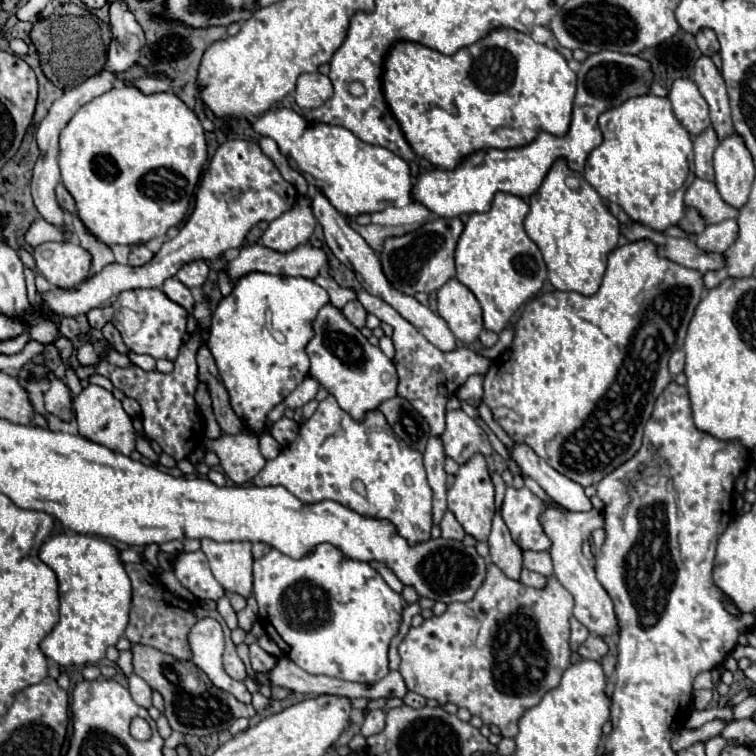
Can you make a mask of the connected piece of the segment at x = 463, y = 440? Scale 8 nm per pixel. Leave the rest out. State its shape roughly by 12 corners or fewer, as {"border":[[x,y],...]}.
{"border":[[448,410],[446,456],[466,464],[494,454],[488,434],[462,410]]}

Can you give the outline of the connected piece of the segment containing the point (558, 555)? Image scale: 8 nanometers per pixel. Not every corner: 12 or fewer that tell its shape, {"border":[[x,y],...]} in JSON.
{"border":[[600,510],[542,516],[554,576],[574,618],[600,638],[620,626],[582,542],[604,526]]}

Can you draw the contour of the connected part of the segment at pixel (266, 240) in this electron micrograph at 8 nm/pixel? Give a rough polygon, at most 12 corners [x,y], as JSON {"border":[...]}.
{"border":[[308,198],[270,222],[260,244],[292,252],[306,244],[316,218]]}

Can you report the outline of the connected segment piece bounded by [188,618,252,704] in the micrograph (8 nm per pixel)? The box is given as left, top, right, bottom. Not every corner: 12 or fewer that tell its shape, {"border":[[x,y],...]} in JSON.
{"border":[[214,618],[192,626],[190,660],[216,688],[250,704],[252,694],[222,668],[222,626]]}

